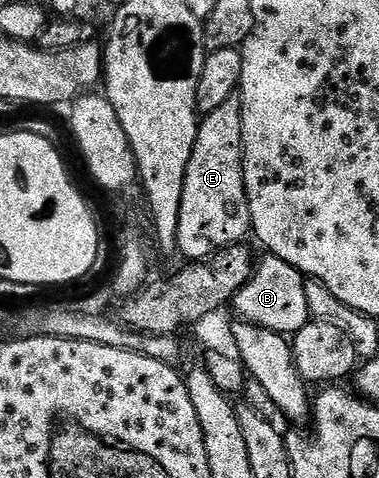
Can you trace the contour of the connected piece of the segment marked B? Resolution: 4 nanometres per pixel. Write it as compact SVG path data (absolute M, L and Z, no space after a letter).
M266 253L265 259L258 261L253 268L251 280L239 288L233 298L232 309L237 309L236 317L243 322L250 322L252 326L267 328L276 334L292 336L311 320L309 305L307 304L306 277L300 274L287 260L279 260L279 256Z

